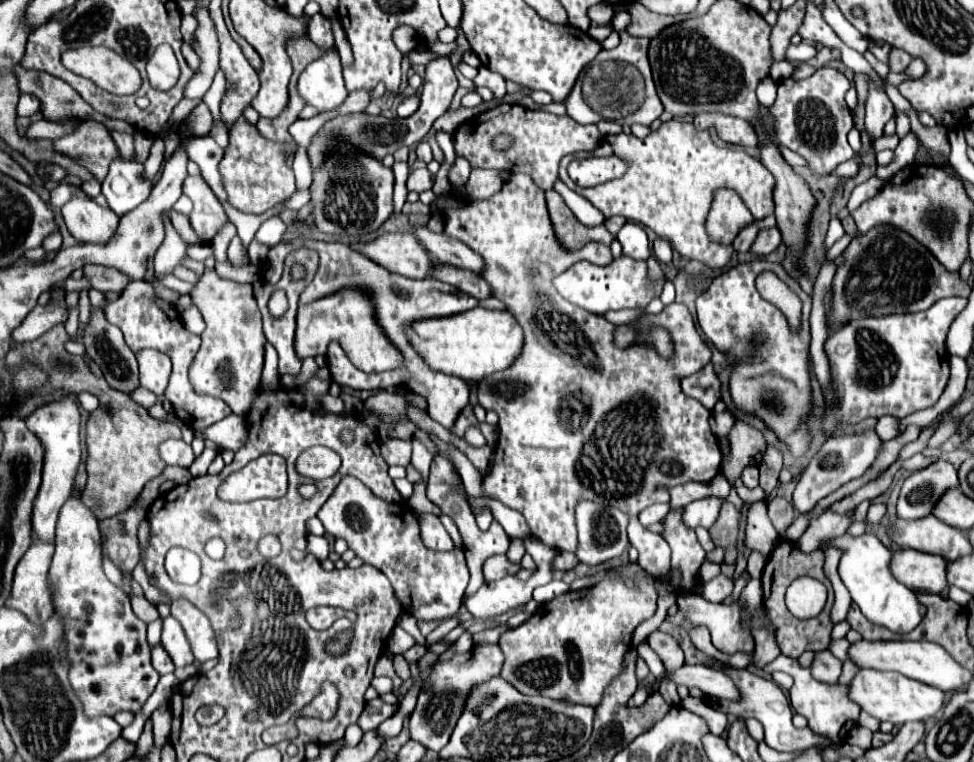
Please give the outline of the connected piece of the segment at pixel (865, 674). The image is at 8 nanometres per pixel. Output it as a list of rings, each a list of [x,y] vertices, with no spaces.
[[[862,669],[854,675],[848,687],[848,697],[860,705],[862,711],[868,715],[880,719],[880,721],[890,721],[894,725],[902,725],[906,721],[924,721],[936,715],[942,705],[944,705],[944,691],[930,687],[926,683],[908,679],[898,673],[882,673],[882,671],[868,671]]]

